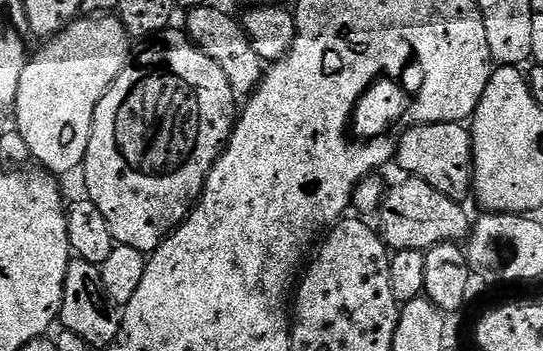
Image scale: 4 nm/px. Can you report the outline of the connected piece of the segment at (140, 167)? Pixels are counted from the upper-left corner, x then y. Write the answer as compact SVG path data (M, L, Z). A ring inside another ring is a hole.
M184 30L161 31L152 39L144 40L140 47L141 52L138 55L136 52L127 66L119 73L119 77L115 77L111 89L107 89L107 93L103 93L103 97L95 109L93 128L91 137L87 141L87 153L83 164L83 172L85 171L84 194L99 209L99 213L103 213L103 217L107 217L107 225L111 225L111 237L114 244L152 253L161 246L164 239L169 238L188 219L190 211L200 200L211 169L217 164L218 157L233 136L233 125L239 114L239 99L233 94L231 81L227 81L227 73L223 73L223 69L219 69L219 65L215 65L215 61L211 61L211 57L207 57L207 53L199 50Z

